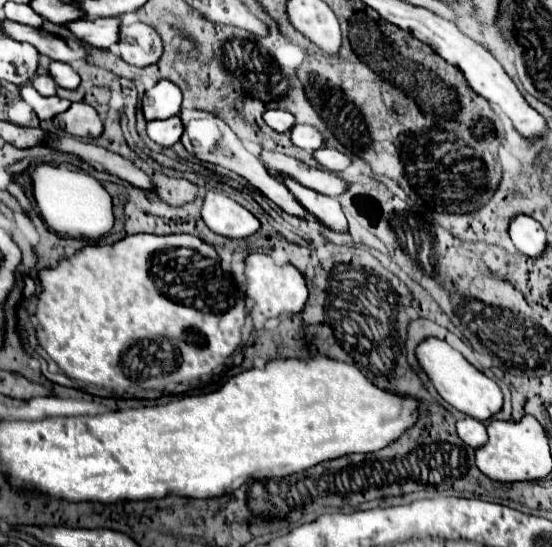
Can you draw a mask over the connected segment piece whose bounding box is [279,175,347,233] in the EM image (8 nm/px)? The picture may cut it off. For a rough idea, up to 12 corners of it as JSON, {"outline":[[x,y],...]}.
{"outline":[[287,175],[279,179],[329,231],[343,233],[347,219],[337,199],[303,187]]}

